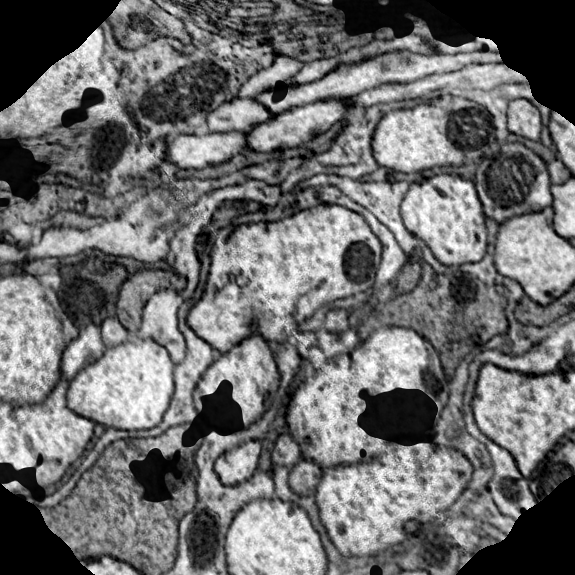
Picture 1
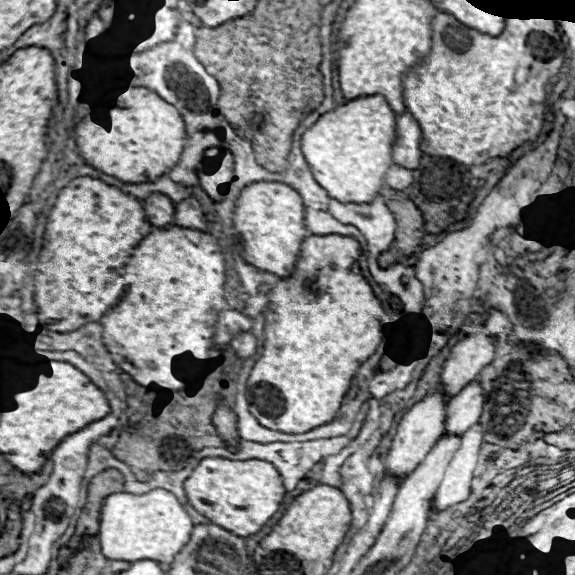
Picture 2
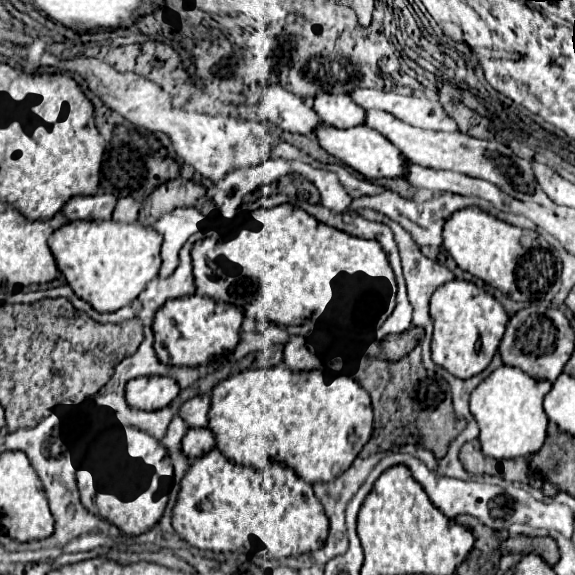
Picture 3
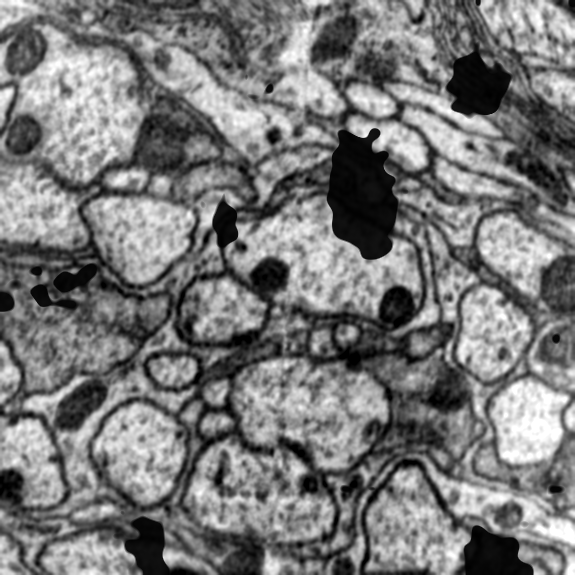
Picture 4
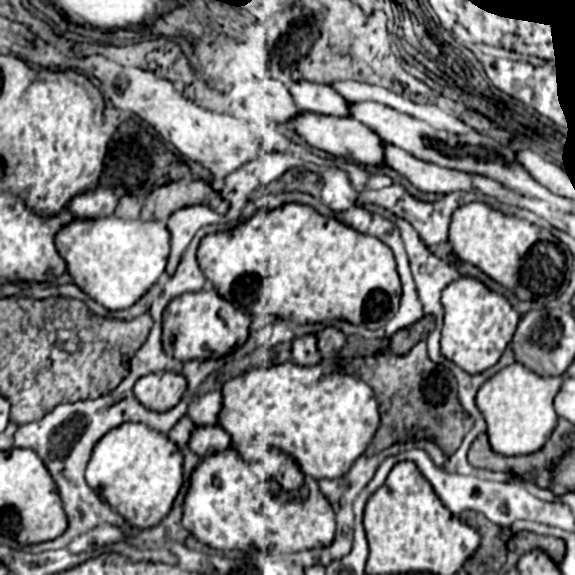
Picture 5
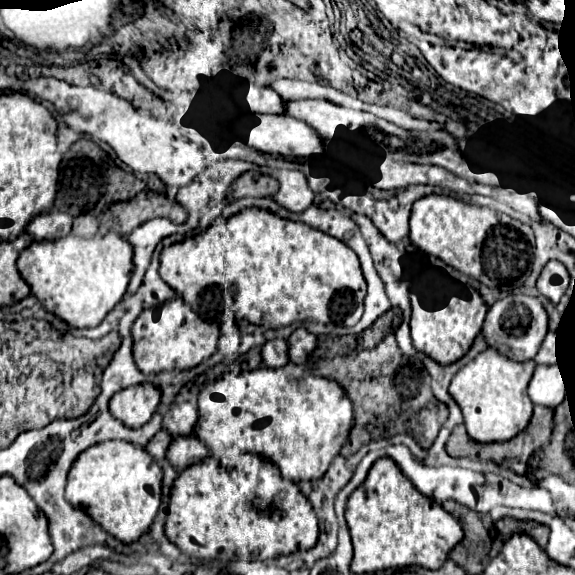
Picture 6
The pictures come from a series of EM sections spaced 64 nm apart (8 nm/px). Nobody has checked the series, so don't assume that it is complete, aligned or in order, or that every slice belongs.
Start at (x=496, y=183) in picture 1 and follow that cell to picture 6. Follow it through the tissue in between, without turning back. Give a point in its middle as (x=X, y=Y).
(x=517, y=326)

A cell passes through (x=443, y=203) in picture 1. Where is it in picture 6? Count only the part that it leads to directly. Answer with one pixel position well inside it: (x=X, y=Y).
(x=447, y=317)

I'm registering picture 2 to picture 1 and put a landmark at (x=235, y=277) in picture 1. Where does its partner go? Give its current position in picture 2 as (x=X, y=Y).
(x=346, y=299)

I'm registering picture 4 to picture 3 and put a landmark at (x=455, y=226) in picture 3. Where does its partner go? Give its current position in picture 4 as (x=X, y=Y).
(x=485, y=232)

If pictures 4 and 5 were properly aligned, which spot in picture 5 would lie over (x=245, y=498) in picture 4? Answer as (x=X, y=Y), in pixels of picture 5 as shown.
(x=239, y=513)

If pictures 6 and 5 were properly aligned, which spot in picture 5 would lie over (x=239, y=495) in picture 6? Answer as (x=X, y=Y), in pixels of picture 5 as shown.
(x=262, y=486)

